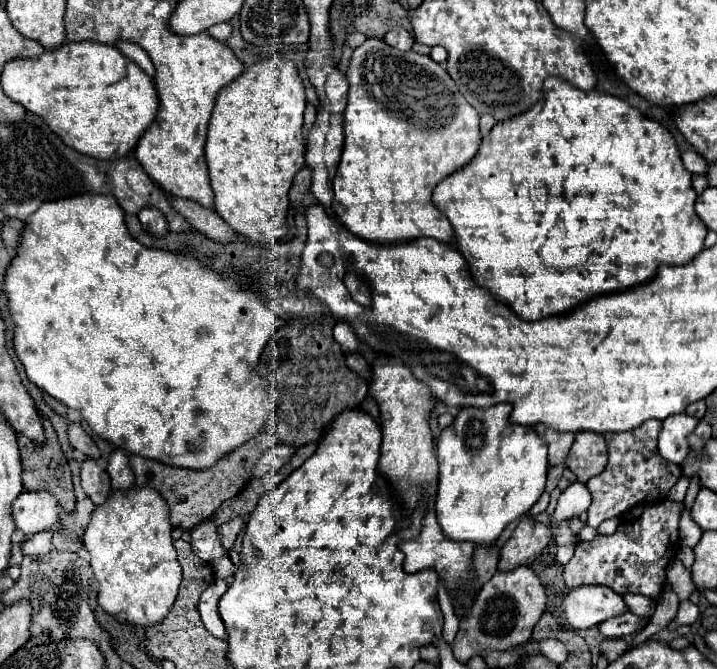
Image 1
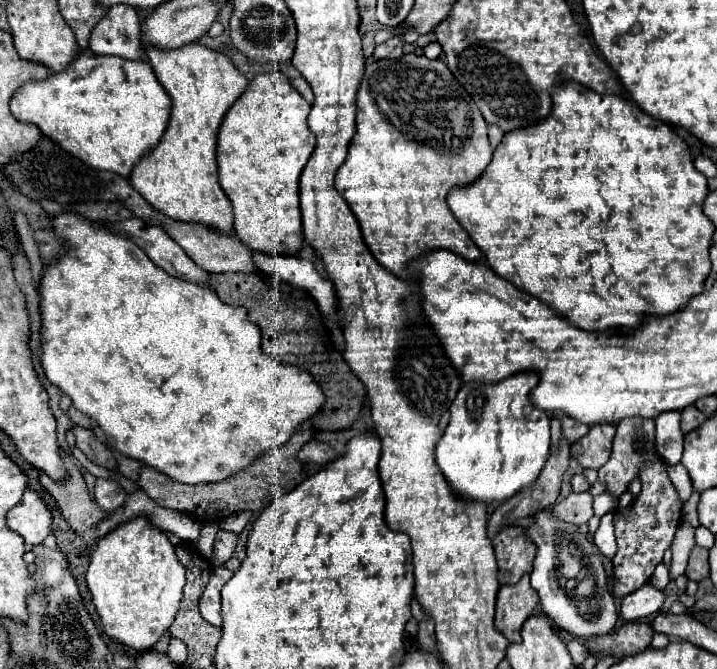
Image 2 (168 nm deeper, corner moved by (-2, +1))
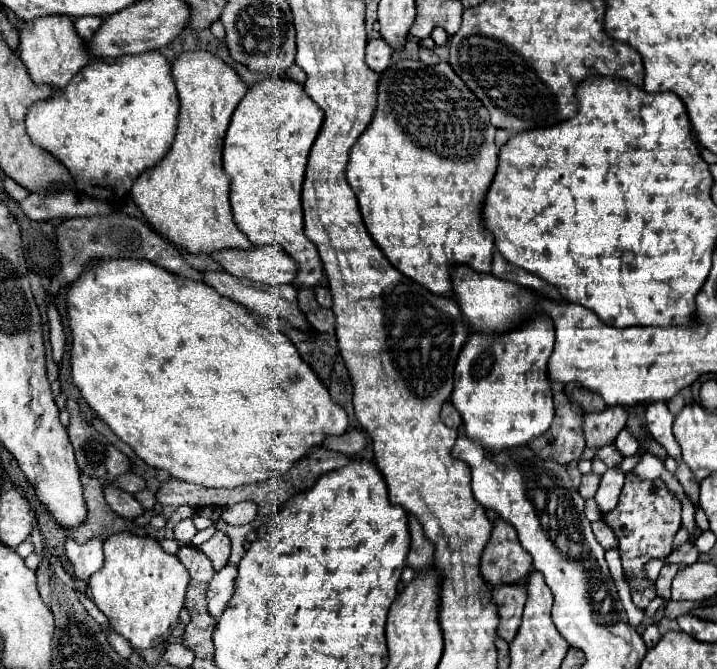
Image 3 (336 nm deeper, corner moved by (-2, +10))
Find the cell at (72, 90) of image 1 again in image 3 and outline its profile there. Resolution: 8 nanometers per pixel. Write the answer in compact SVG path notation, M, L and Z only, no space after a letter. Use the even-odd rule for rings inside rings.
M157 51L123 55L111 63L97 59L85 65L65 89L57 89L47 101L35 101L35 105L27 109L27 135L35 145L53 153L69 169L81 191L95 195L93 191L105 189L105 193L113 197L101 199L121 199L129 195L133 181L145 169L153 167L173 143L179 99L169 69L169 61Z

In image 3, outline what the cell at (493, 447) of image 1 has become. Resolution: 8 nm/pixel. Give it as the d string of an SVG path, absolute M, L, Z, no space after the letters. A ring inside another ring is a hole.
M535 317L533 321L521 325L505 337L469 337L463 345L463 353L455 365L455 387L451 393L451 403L463 419L465 435L471 441L483 445L491 455L507 451L511 447L523 447L529 441L541 437L553 421L553 395L551 383L547 381L547 361L553 353L555 331L547 317Z

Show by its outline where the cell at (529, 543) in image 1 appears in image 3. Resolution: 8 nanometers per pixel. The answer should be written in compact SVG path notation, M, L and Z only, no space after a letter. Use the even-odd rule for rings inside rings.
M503 519L493 523L491 539L481 555L481 575L493 587L519 583L531 573L531 555L523 551L515 527Z

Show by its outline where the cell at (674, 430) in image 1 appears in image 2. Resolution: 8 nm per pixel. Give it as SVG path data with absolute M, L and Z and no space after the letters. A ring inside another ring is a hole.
M663 412L655 418L655 450L667 466L679 464L679 460L683 456L683 432L679 428L679 422L681 422L679 412Z

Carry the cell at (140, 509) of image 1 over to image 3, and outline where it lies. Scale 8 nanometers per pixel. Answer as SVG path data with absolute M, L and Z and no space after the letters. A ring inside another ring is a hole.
M127 531L115 533L115 537L105 539L103 551L103 567L89 577L91 599L133 649L149 649L177 625L191 577L179 557L163 551L155 537L139 537Z

